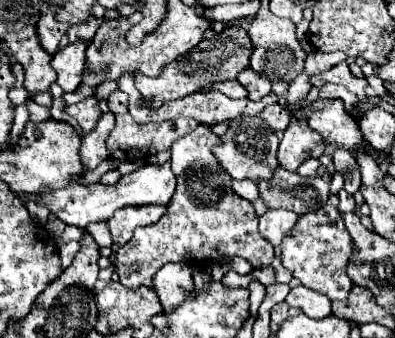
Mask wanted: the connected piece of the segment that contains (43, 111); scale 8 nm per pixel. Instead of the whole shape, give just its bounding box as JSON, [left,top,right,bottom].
[28,99,50,121]

